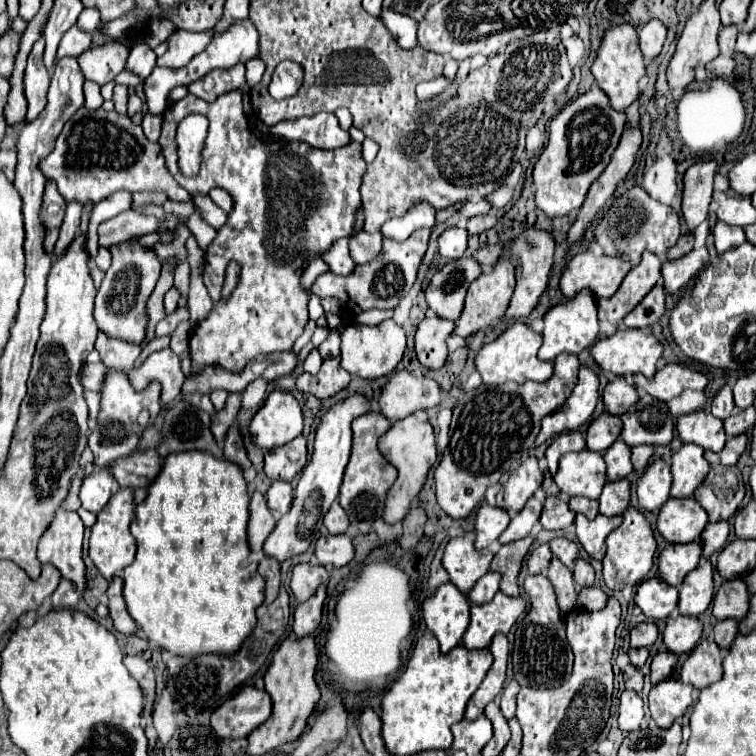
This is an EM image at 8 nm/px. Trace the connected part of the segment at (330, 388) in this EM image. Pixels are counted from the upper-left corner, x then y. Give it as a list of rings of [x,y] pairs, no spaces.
[[[329,357],[323,361],[319,373],[315,375],[301,373],[297,377],[297,389],[301,393],[309,393],[319,399],[325,399],[345,389],[349,381],[351,381],[351,375],[345,373],[345,369],[339,365],[339,357]]]

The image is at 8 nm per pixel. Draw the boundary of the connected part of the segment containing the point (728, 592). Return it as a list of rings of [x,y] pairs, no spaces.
[[[743,579],[725,581],[715,599],[713,599],[713,615],[717,619],[735,619],[741,621],[749,611],[749,593]]]

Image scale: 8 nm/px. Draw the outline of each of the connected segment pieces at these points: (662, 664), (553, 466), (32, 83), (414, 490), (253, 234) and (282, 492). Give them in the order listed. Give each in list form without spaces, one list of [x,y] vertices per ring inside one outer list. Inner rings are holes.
[[[659,651],[651,661],[651,683],[657,685],[673,673],[673,667],[677,665],[677,655],[671,651]]]
[[[571,431],[571,433],[565,433],[565,435],[559,435],[553,439],[553,443],[547,447],[545,451],[545,457],[549,461],[549,471],[555,473],[557,471],[557,465],[559,465],[559,457],[563,453],[569,453],[569,451],[581,451],[585,449],[585,439],[581,437],[581,433],[577,431]]]
[[[43,37],[39,41],[35,41],[35,45],[29,53],[29,59],[27,59],[23,87],[25,87],[25,97],[29,103],[29,109],[27,109],[25,121],[33,121],[45,109],[45,95],[47,95],[51,77],[43,65],[43,45],[45,45]]]
[[[413,415],[401,419],[401,421],[395,421],[393,427],[379,439],[379,453],[389,459],[389,463],[397,469],[399,477],[397,481],[393,483],[393,487],[389,489],[387,493],[387,499],[385,499],[385,511],[383,511],[383,521],[387,525],[393,525],[397,521],[401,521],[409,507],[411,507],[411,501],[419,495],[425,479],[427,479],[427,473],[431,469],[431,465],[435,463],[437,459],[437,451],[435,451],[435,435],[433,435],[433,427],[425,421],[417,421]]]
[[[235,89],[217,97],[213,103],[207,103],[189,93],[185,99],[169,105],[167,111],[163,113],[159,145],[163,149],[169,173],[190,194],[208,194],[211,189],[221,187],[229,191],[229,195],[233,197],[233,211],[229,213],[227,223],[221,229],[217,229],[217,237],[211,241],[211,245],[205,251],[203,281],[213,299],[213,309],[207,315],[207,319],[193,329],[189,341],[192,371],[199,371],[207,365],[219,365],[227,371],[239,373],[257,355],[291,349],[295,339],[303,333],[309,321],[309,313],[307,313],[309,295],[299,287],[303,267],[313,257],[323,255],[333,241],[341,237],[349,237],[355,231],[353,229],[357,221],[355,213],[361,207],[359,181],[361,175],[365,173],[361,143],[351,141],[345,147],[333,151],[313,149],[307,143],[293,143],[293,151],[289,149],[291,145],[285,141],[265,143],[249,131],[247,117],[243,111],[242,93],[239,89]],[[189,113],[201,113],[207,115],[209,119],[209,135],[205,139],[205,147],[201,155],[203,157],[201,171],[194,178],[184,177],[177,168],[177,143],[175,143],[177,125]],[[231,261],[239,263],[241,267],[239,283],[235,291],[229,295],[229,299],[221,301],[225,269]]]
[[[275,481],[267,491],[269,509],[275,515],[285,515],[291,509],[291,501],[293,501],[293,487],[287,481]]]

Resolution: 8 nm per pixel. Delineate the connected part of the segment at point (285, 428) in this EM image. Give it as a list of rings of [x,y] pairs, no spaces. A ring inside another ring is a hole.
[[[275,389],[251,421],[251,435],[261,451],[281,447],[303,431],[303,413],[297,399],[281,389]]]

